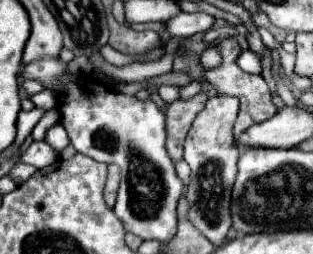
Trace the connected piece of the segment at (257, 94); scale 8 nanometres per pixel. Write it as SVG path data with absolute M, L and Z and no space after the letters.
M226 39L226 41L220 41L218 43L218 49L222 51L222 65L218 69L210 69L210 71L204 71L204 79L212 85L212 89L218 93L218 95L232 95L240 101L240 111L238 111L238 119L236 119L236 125L234 125L234 135L238 137L244 129L248 129L250 125L254 123L260 123L260 121L266 121L270 117L276 115L276 107L272 105L272 99L270 99L270 89L266 85L266 81L262 79L262 75L250 75L246 71L242 71L234 61L238 57L238 43L234 39Z

